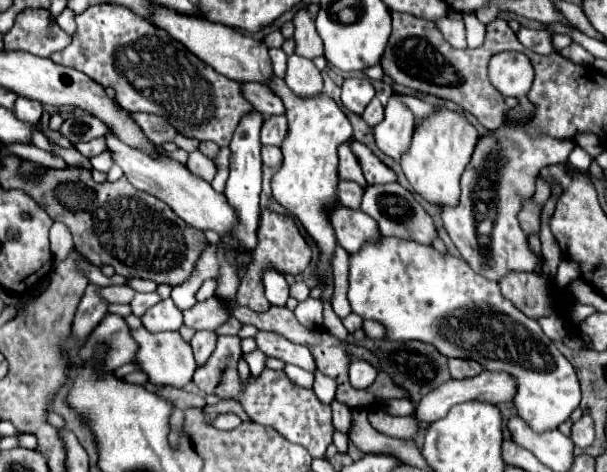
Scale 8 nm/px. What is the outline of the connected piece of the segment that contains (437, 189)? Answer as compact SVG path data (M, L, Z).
M437 108L437 112L421 120L415 128L411 150L403 156L401 168L411 184L411 188L435 206L457 206L459 204L459 178L471 160L473 148L477 144L477 130L465 120L465 116L451 112L447 108Z

